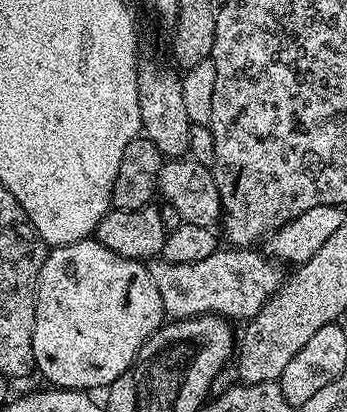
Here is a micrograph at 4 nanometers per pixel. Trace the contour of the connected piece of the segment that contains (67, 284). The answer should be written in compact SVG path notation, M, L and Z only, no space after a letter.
M95 237L49 249L36 285L36 370L48 381L45 383L62 390L96 392L99 386L107 388L132 365L142 344L160 329L165 318L162 296L158 296L158 288L154 288L143 261L118 256Z

